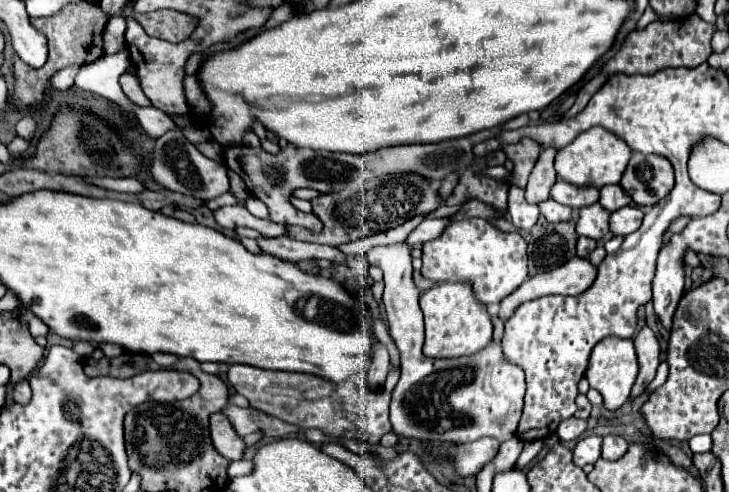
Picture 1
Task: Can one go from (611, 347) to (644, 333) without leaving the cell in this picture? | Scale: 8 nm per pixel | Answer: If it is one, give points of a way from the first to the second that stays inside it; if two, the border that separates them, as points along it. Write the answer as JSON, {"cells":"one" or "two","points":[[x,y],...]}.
{"cells":"two","points":[[628,400],[629,396],[631,395],[632,387],[633,384],[635,384],[635,380],[637,379],[639,371],[638,358],[636,355],[633,339]]}

